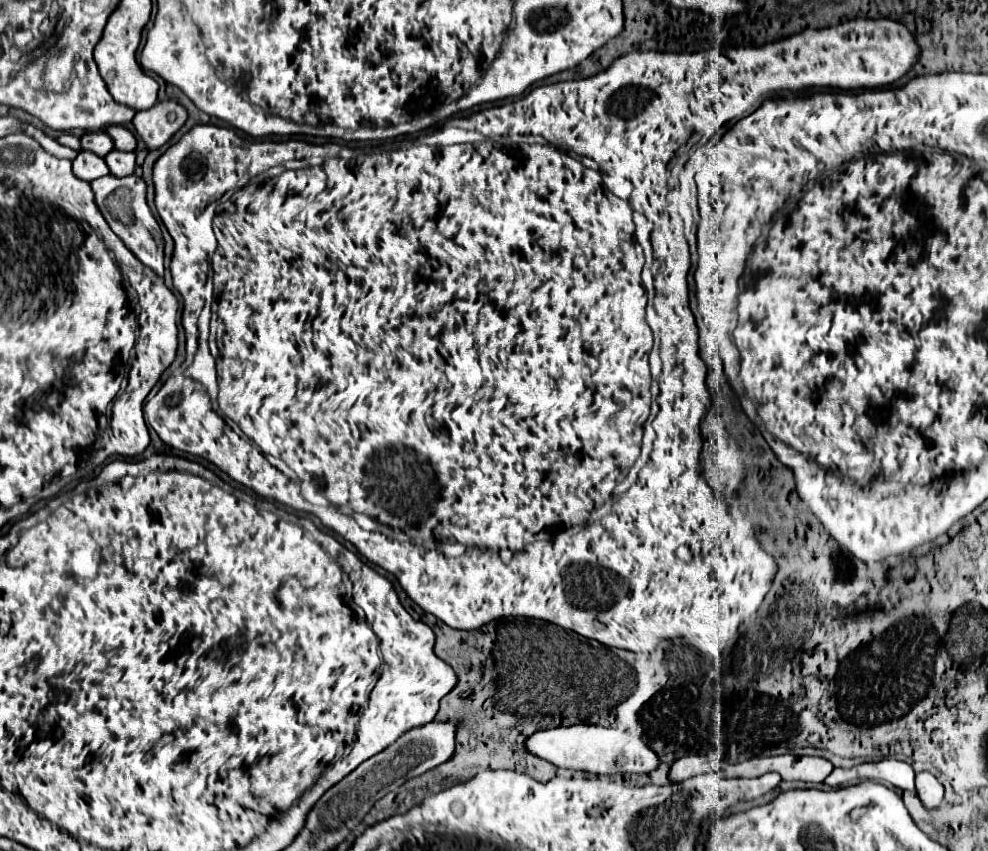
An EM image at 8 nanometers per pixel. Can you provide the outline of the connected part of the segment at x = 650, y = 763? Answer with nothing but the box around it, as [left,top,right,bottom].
[525,724,659,774]

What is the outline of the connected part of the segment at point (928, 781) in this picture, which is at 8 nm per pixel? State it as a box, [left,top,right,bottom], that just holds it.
[915,772,945,810]

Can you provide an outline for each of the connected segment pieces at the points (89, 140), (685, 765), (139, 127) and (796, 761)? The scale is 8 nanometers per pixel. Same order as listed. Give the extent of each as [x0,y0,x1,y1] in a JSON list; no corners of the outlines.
[[81,132,113,158],[669,754,711,782],[133,100,187,150],[735,756,833,782]]

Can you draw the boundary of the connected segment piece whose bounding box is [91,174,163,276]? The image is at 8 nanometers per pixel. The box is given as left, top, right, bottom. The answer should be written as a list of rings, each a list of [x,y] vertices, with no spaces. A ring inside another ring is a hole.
[[[107,174],[103,178],[97,178],[91,182],[95,204],[99,206],[103,218],[107,220],[109,228],[125,242],[125,246],[145,264],[149,266],[157,276],[163,276],[163,236],[159,230],[157,220],[153,218],[147,200],[145,200],[145,182],[143,178],[131,174],[125,178],[117,178],[113,174]]]

